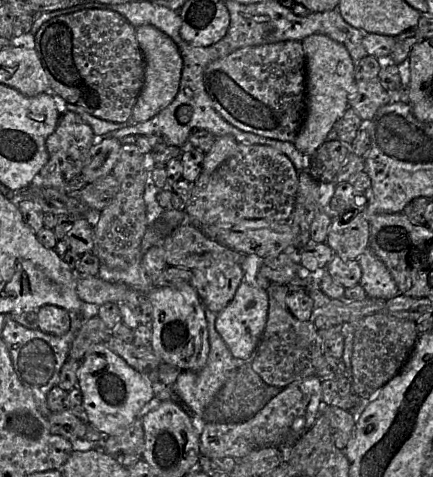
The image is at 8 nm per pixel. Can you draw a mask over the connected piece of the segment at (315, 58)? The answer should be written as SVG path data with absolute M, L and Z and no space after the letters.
M320 34L309 35L301 43L307 63L307 110L293 144L306 157L310 157L327 140L334 124L343 117L356 92L357 80L355 64L343 44Z

